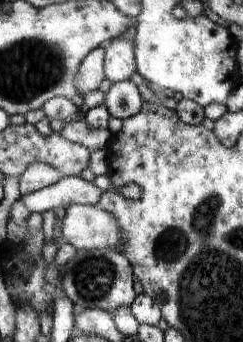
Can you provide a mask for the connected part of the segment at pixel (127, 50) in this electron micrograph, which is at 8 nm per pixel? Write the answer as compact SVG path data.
M123 36L111 40L105 51L105 79L112 82L130 80L137 72L133 42Z

